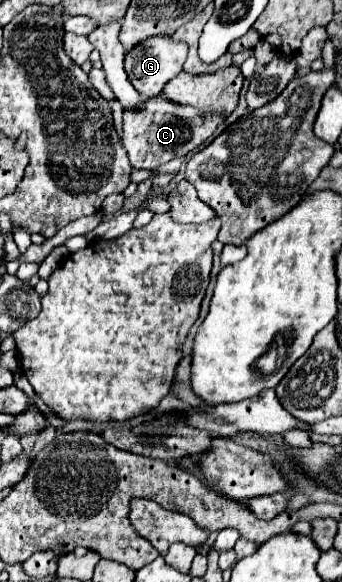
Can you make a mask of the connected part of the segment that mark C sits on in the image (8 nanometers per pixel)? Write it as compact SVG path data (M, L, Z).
M159 95L159 97L147 99L139 111L125 111L121 141L135 169L153 171L175 157L187 157L193 151L197 151L213 135L217 125L223 121L225 119L221 115L215 115L215 117L211 115L205 121L199 117L197 109L189 105L171 103Z

